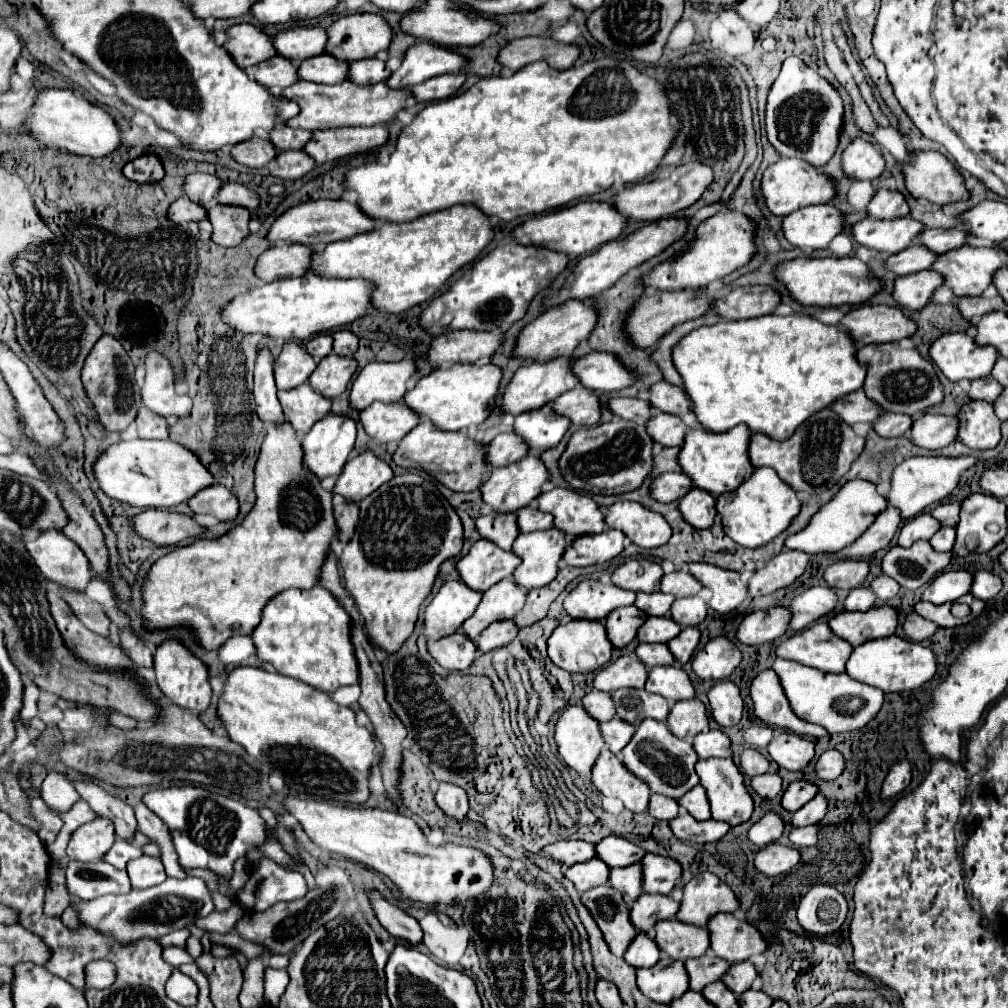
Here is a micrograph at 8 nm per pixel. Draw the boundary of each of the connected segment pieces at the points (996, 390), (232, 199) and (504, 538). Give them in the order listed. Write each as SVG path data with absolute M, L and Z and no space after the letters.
M987 376L987 378L979 378L979 380L973 380L971 382L971 390L969 390L969 396L973 400L987 400L987 402L995 402L1003 392L1003 386L993 380L993 376Z
M223 184L221 194L219 194L219 202L221 204L245 206L251 212L255 212L259 208L259 196L243 184Z
M485 514L477 518L477 530L481 532L483 538L495 542L503 550L511 550L513 540L519 536L519 526L517 526L517 514Z

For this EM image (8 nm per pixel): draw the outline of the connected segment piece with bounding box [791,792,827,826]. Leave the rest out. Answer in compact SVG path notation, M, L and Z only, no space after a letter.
M819 792L813 800L809 800L803 808L799 808L793 814L791 822L793 822L793 826L807 826L807 824L819 822L825 814L827 814L827 798L825 798L825 794Z

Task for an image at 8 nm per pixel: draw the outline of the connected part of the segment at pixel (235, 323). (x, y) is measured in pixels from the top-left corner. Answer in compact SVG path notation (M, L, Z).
M307 272L305 278L285 278L275 280L247 294L239 294L231 304L223 308L223 318L227 324L241 332L261 332L265 336L281 340L307 340L315 334L347 326L367 314L371 308L375 284L363 278L323 278L315 272Z

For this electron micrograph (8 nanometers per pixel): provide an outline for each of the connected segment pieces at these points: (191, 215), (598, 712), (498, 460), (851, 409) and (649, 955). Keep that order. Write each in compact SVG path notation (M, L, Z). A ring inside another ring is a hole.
M183 196L171 204L169 218L177 224L191 222L191 220L203 220L203 218L207 218L207 210L201 204L195 204Z
M593 690L593 692L585 694L581 702L583 702L585 710L599 722L611 720L615 716L615 702L613 702L613 696L609 692Z
M505 432L493 438L487 454L489 454L489 466L499 468L499 466L509 466L527 456L529 446L521 436L517 436L517 432Z
M857 390L849 396L843 396L833 404L833 410L847 422L847 424L857 424L857 422L871 422L877 420L883 414L883 408L875 404L873 400L867 398L863 390Z
M639 932L625 952L625 960L635 968L651 968L659 960L659 948L649 934Z

